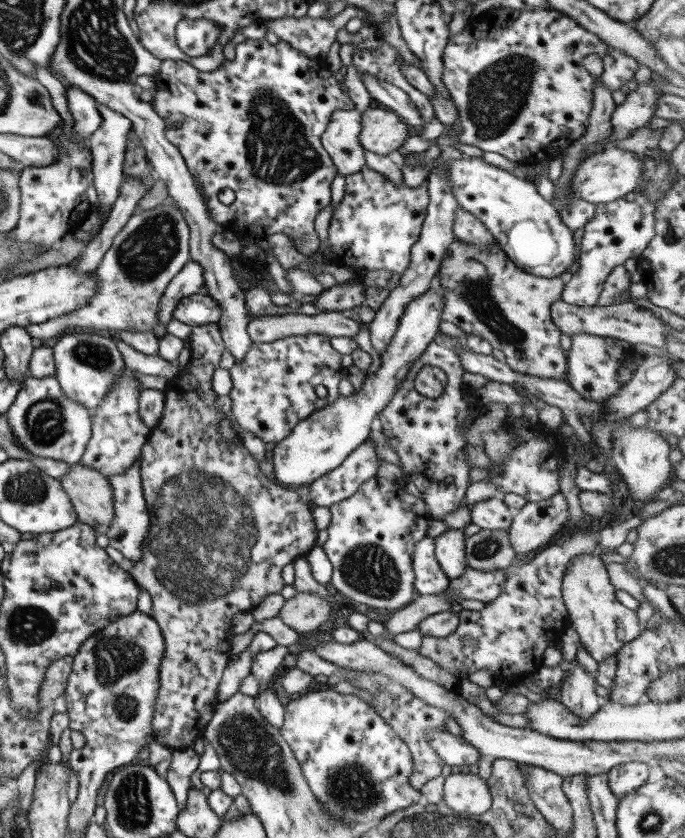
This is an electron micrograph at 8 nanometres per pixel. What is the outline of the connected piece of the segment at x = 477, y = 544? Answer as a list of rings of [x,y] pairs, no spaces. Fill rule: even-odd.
[[[482,529],[477,534],[465,540],[465,556],[467,566],[481,572],[494,573],[495,571],[506,570],[510,566],[516,565],[514,559],[518,555],[511,548],[510,534],[508,530],[486,530]]]

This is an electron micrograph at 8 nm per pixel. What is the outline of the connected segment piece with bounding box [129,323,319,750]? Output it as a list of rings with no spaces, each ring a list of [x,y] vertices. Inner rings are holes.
[[[218,323],[205,324],[202,326],[192,326],[191,334],[187,340],[187,347],[191,350],[191,359],[186,366],[182,367],[182,376],[169,381],[165,388],[165,402],[162,418],[155,426],[155,431],[152,431],[148,440],[141,450],[140,474],[142,488],[144,489],[144,498],[148,511],[151,511],[150,530],[148,536],[144,540],[143,560],[134,563],[129,574],[131,578],[141,587],[142,590],[148,591],[153,601],[152,618],[160,626],[162,635],[164,636],[164,657],[158,668],[158,677],[160,677],[160,689],[157,697],[156,710],[154,710],[154,720],[152,720],[152,729],[154,729],[153,739],[166,747],[173,750],[181,750],[190,748],[197,738],[201,738],[204,734],[206,725],[213,717],[214,710],[220,702],[217,696],[223,672],[230,660],[231,639],[228,638],[226,632],[231,629],[232,618],[240,613],[252,611],[264,597],[272,593],[280,593],[283,587],[287,584],[286,580],[282,579],[283,569],[297,559],[304,557],[313,547],[316,547],[318,540],[319,528],[314,522],[312,510],[308,507],[308,500],[300,497],[296,491],[276,485],[270,481],[257,466],[257,460],[250,454],[250,451],[242,439],[238,438],[236,430],[232,426],[232,422],[228,419],[228,415],[220,412],[216,408],[216,397],[220,397],[212,390],[212,377],[214,371],[220,366],[222,354],[226,351],[225,342],[223,341],[221,330]]]

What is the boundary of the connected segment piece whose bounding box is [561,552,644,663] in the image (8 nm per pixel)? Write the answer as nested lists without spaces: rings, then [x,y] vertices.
[[[599,552],[573,559],[561,586],[568,612],[568,626],[578,633],[580,643],[597,663],[604,662],[608,656],[617,656],[625,644],[634,641],[643,632],[644,628],[638,622],[637,612],[626,609],[618,602],[615,587],[609,580]]]

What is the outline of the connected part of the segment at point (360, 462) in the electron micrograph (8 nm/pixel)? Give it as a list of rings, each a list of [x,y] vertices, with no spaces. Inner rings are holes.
[[[368,438],[356,450],[353,450],[345,459],[340,463],[338,468],[320,476],[311,482],[308,497],[314,507],[326,506],[330,508],[332,504],[338,504],[342,500],[350,498],[354,492],[358,490],[368,479],[378,474],[379,465],[382,458],[378,456],[373,439]]]

